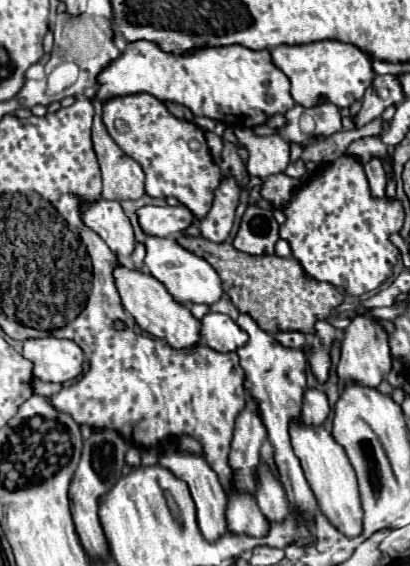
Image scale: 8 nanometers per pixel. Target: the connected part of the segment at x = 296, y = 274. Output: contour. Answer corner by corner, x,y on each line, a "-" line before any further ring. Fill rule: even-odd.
178,235
178,243
186,247
190,253
206,259
214,271
222,279
224,293
232,299
240,313
250,315
260,329
268,333
278,331
302,331
312,333
312,325
316,317
330,317
330,311
336,309
344,297
342,293
330,285
312,279
304,273
302,265
294,257
278,257
278,255
248,255
232,247
232,243
212,243
204,237

